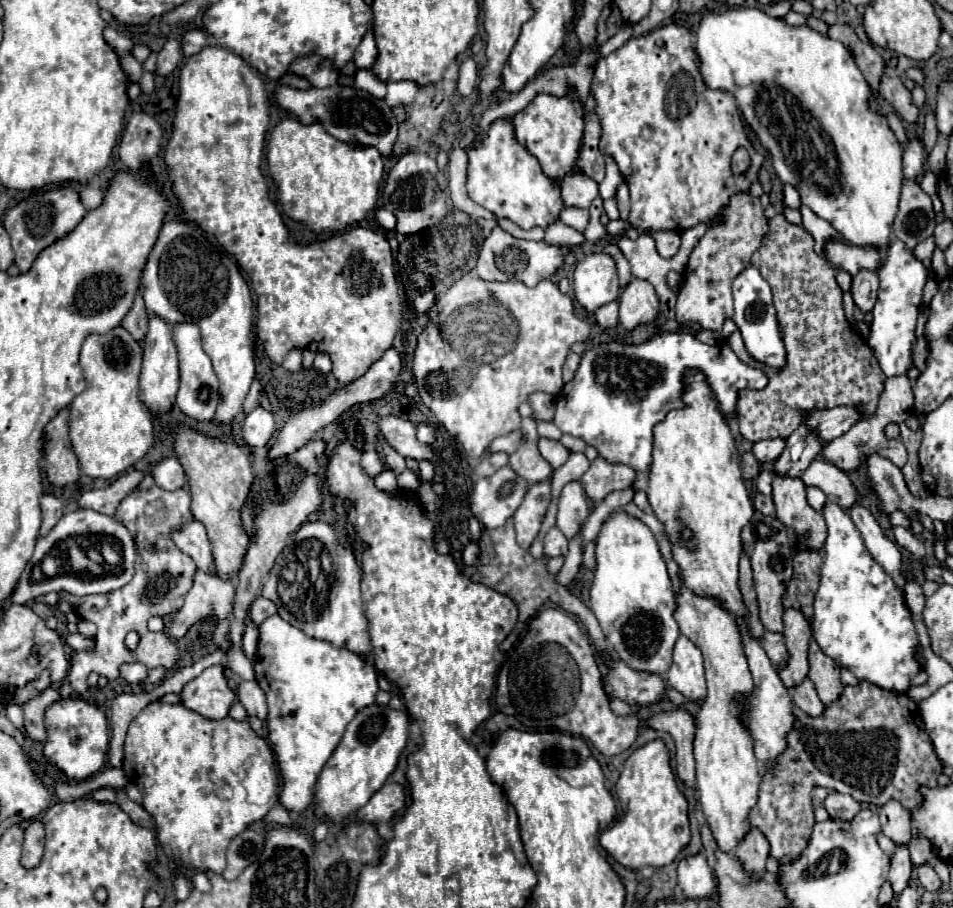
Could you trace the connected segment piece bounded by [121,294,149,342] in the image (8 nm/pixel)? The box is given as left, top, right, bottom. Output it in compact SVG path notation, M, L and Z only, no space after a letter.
M137 294L135 296L135 302L133 302L133 308L129 310L129 314L123 318L123 322L121 322L121 326L125 328L125 330L129 330L129 334L133 334L133 338L137 338L139 342L145 338L145 334L147 334L147 328L149 328L149 324L147 324L147 310L145 310L145 302L143 302L143 296L141 294Z

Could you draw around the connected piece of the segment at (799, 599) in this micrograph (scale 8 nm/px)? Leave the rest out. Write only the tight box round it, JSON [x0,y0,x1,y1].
[783,550,823,620]

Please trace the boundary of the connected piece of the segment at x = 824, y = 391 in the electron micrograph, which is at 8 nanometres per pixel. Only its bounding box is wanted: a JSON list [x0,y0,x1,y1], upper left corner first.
[727,214,885,444]

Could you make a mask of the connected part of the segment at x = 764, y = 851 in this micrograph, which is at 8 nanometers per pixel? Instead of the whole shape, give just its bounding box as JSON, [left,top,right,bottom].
[733,828,769,878]

